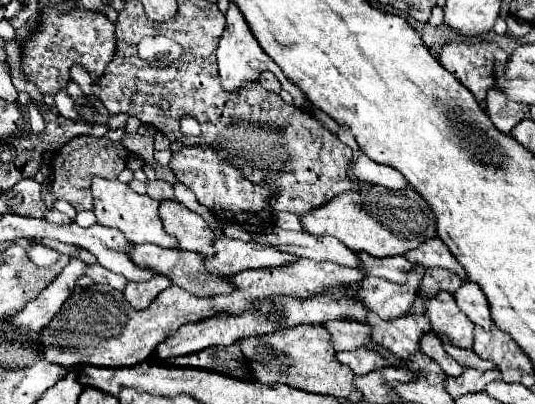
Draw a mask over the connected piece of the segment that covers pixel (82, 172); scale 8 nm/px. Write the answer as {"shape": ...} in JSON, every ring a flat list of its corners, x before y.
{"shape":[[82,135,70,139,52,159,54,197,66,199,76,211,92,209,92,193,90,193,92,177,116,179,120,171,126,167,126,159,128,159,128,151,118,141,112,143,106,137,94,137,94,135]]}

